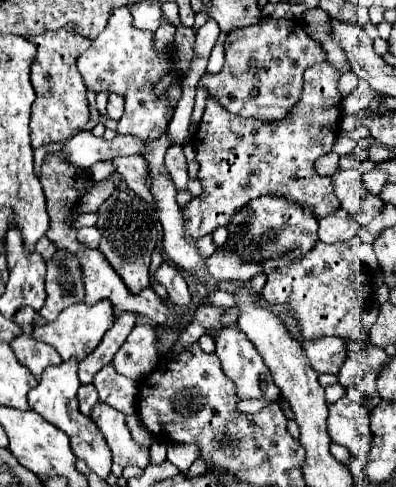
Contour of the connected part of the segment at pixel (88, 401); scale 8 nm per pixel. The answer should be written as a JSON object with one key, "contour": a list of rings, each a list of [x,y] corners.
{"contour":[[[92,384],[80,386],[80,390],[78,390],[78,404],[80,404],[80,412],[84,416],[90,416],[90,412],[92,412],[92,408],[94,408],[96,402],[98,402],[96,388]]]}

